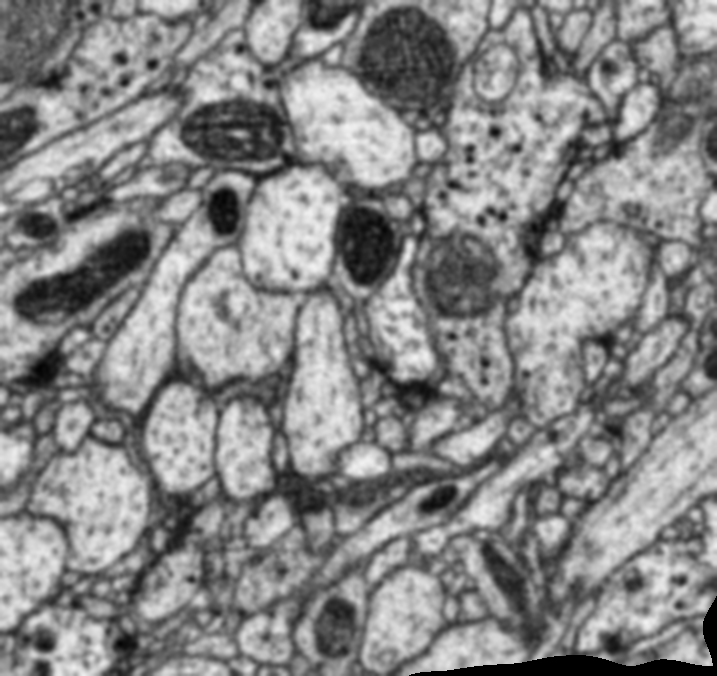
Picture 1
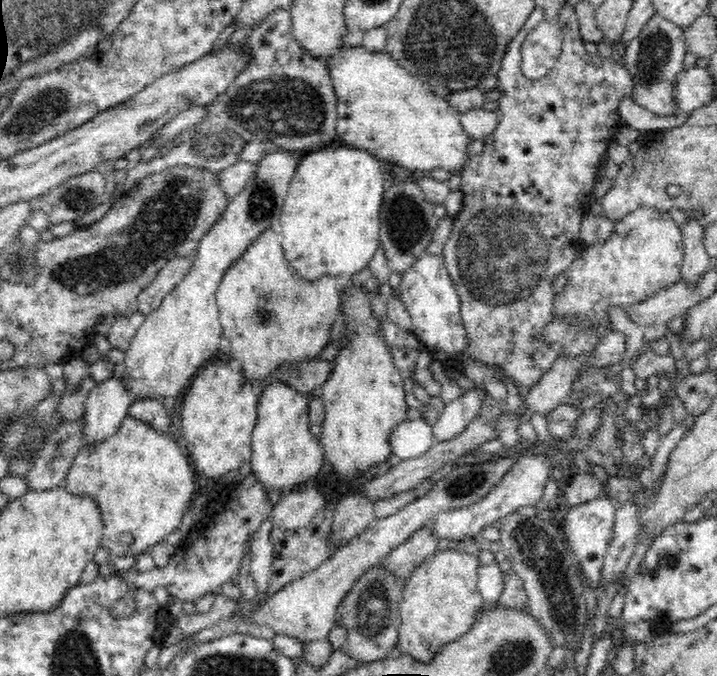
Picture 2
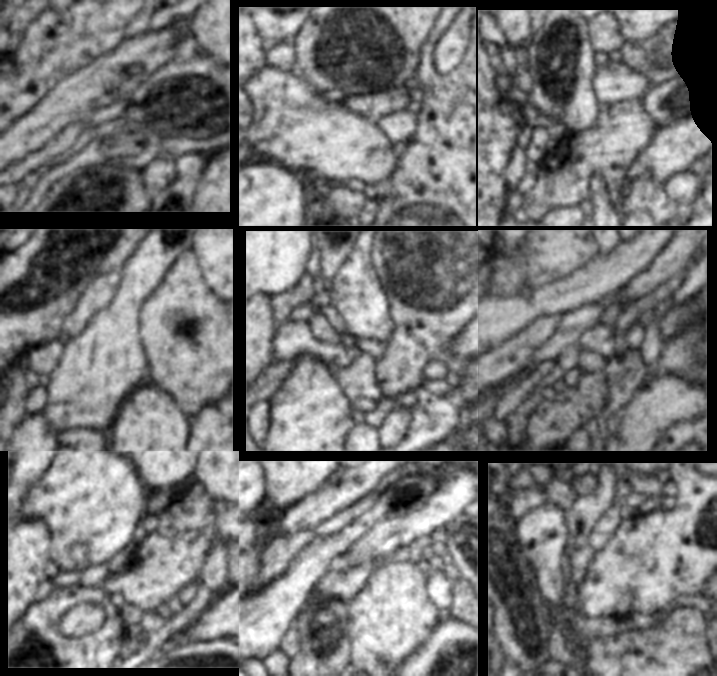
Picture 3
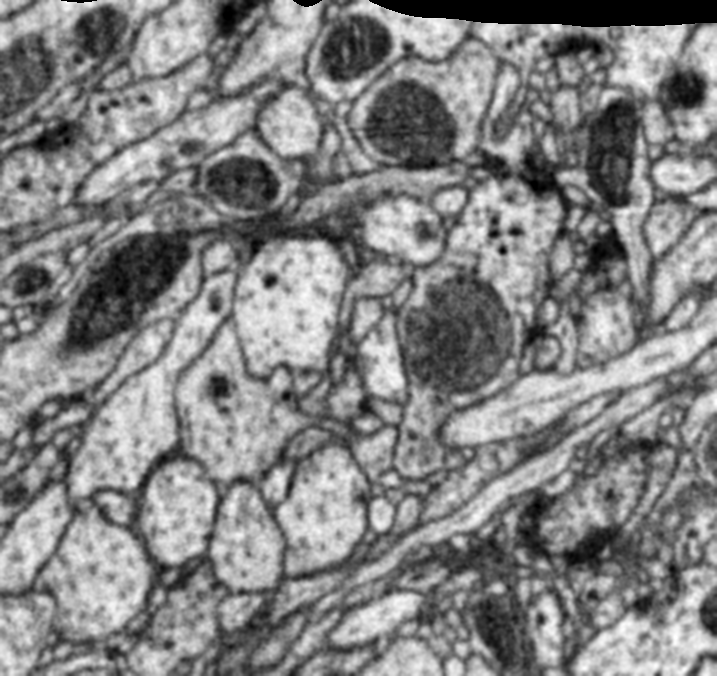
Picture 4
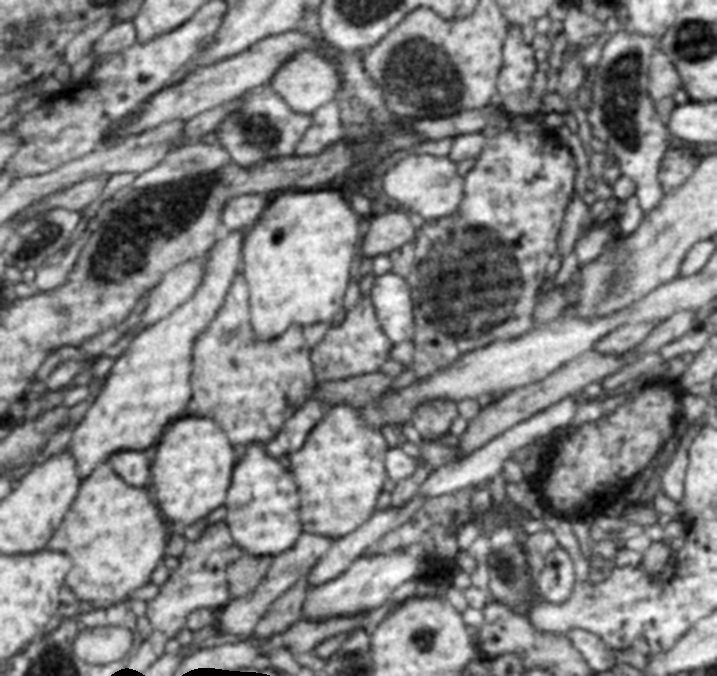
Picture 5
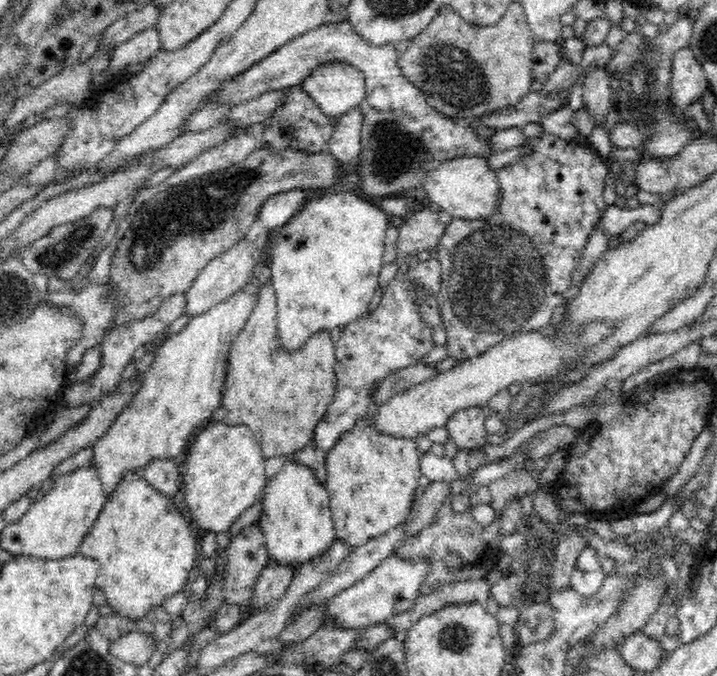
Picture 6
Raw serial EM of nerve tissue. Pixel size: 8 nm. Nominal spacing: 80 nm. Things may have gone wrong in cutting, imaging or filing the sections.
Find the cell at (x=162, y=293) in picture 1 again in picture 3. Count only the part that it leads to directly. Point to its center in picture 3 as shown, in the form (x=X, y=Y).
(x=97, y=371)

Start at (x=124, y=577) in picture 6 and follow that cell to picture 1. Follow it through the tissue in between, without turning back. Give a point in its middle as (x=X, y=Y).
(x=104, y=503)

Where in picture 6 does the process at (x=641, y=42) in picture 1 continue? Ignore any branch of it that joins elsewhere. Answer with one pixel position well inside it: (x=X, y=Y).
(x=689, y=83)

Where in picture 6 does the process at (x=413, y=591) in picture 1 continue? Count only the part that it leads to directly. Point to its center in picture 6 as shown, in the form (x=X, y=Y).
(x=456, y=658)

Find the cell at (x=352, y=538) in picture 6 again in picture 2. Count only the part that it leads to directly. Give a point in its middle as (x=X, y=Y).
(x=364, y=400)

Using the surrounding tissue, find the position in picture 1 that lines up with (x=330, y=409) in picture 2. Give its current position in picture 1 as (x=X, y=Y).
(x=294, y=434)

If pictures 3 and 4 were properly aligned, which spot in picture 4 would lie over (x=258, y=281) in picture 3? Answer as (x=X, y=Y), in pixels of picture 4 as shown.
(x=281, y=346)

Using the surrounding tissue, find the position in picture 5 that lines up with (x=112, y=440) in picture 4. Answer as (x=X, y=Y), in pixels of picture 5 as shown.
(x=122, y=391)

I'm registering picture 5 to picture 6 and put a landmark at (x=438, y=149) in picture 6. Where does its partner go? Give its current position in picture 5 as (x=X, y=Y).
(x=413, y=153)

